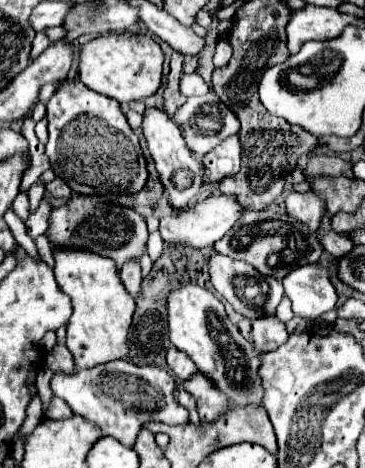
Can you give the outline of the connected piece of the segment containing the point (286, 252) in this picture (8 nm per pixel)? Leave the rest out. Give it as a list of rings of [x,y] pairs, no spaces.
[[[276,203],[274,207],[264,211],[246,209],[244,215],[246,215],[244,225],[238,223],[236,227],[232,227],[232,231],[228,231],[228,235],[216,241],[214,247],[218,253],[246,261],[254,265],[256,271],[260,271],[260,275],[272,275],[276,279],[284,279],[284,275],[288,275],[288,271],[292,271],[294,267],[310,265],[320,259],[320,253],[324,249],[318,243],[316,233],[308,233],[308,229],[302,223],[292,219],[284,211],[282,203]]]

